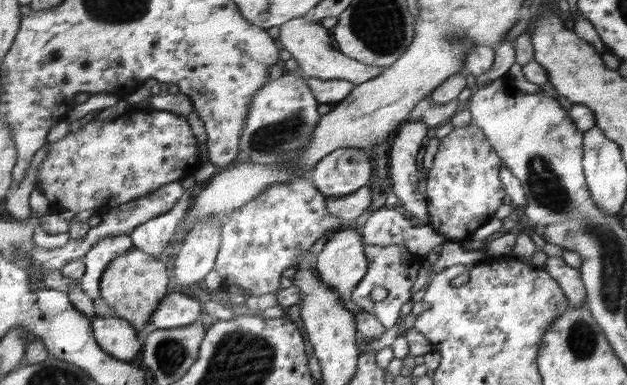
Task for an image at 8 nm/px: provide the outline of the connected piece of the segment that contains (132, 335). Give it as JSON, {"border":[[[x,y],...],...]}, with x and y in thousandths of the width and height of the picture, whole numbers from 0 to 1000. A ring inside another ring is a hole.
{"border":[[[152,821],[147,836],[150,878],[164,909],[188,935],[207,940],[225,912],[225,886],[206,831],[187,821],[171,829]]]}

